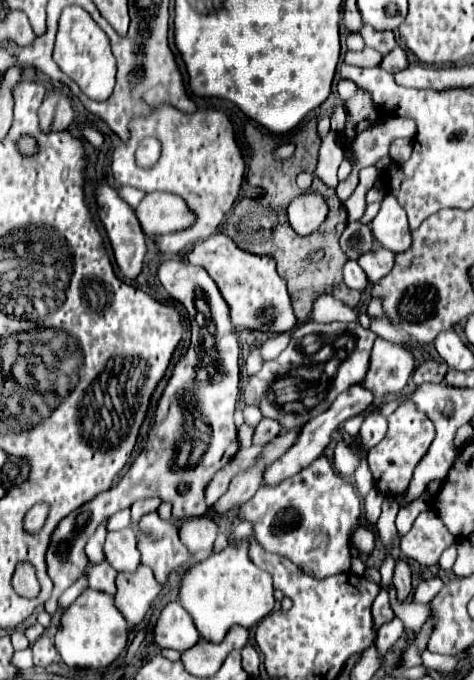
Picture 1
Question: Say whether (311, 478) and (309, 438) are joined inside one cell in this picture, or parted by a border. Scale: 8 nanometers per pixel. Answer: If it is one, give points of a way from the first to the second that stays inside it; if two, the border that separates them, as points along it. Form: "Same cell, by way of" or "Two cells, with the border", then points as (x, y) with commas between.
Two cells, with the border (263, 484), (278, 485), (279, 482), (294, 477), (301, 470), (307, 469), (311, 462), (314, 462), (321, 454), (324, 454)

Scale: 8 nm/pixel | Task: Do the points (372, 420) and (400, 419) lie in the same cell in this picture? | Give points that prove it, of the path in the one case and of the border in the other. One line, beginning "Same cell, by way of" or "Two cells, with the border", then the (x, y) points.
Two cells, with the border (368, 451), (371, 448), (377, 446), (377, 444), (385, 437), (388, 428), (388, 422), (386, 418)

